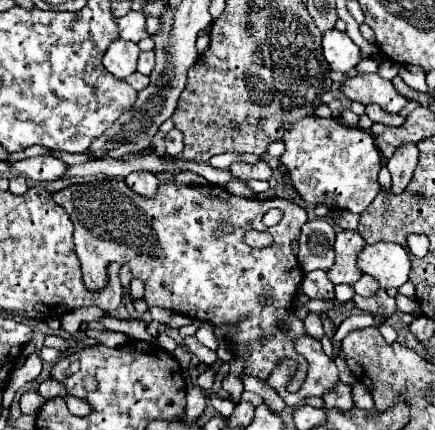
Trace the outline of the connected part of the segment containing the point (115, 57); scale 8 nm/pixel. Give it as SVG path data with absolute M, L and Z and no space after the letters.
M116 39L106 55L104 55L104 67L118 79L126 79L128 75L132 75L136 71L136 61L138 61L138 53L140 47L132 41L124 41L124 39Z

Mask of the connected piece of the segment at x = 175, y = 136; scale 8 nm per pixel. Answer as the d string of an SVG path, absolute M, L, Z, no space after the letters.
M172 129L168 135L166 135L166 139L164 139L164 143L166 143L166 153L168 155L178 155L180 151L182 151L182 133L178 131L178 129Z

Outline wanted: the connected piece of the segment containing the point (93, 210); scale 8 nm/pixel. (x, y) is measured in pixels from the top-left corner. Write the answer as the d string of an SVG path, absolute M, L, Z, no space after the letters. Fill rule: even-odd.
M94 181L94 183L78 183L70 185L62 191L52 193L54 201L68 213L74 223L74 243L78 257L82 261L82 273L86 287L90 291L102 289L106 285L106 265L116 261L120 265L128 265L132 275L144 281L146 293L144 301L148 307L164 307L188 317L196 317L200 321L210 323L238 323L240 333L226 337L226 341L234 347L234 357L246 355L244 371L256 375L266 381L266 377L278 367L282 359L296 359L296 373L288 381L286 389L296 393L306 379L306 359L294 353L294 335L304 335L302 321L294 315L294 295L298 291L300 281L304 279L302 269L298 267L296 255L290 249L290 243L300 237L300 227L308 221L306 209L288 203L280 197L274 199L244 199L236 197L230 191L218 185L170 185L160 183L156 197L138 197L124 181ZM278 207L284 217L276 227L266 227L262 217L268 209ZM248 231L268 231L274 237L274 243L266 249L254 249L244 243L244 235ZM266 337L264 343L258 339Z

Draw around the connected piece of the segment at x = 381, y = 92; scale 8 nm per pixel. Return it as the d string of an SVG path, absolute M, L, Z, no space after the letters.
M356 73L352 75L352 79L348 79L344 83L344 95L352 101L360 101L364 105L368 103L378 103L382 105L382 109L390 111L390 113L398 113L410 99L400 95L396 91L396 87L382 79L378 73Z

